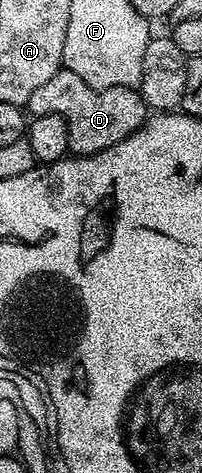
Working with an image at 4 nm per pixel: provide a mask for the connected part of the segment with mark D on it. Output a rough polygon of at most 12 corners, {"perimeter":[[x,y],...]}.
{"perimeter":[[60,69],[25,107],[69,125],[72,156],[101,153],[149,118],[136,88],[98,91]]}

